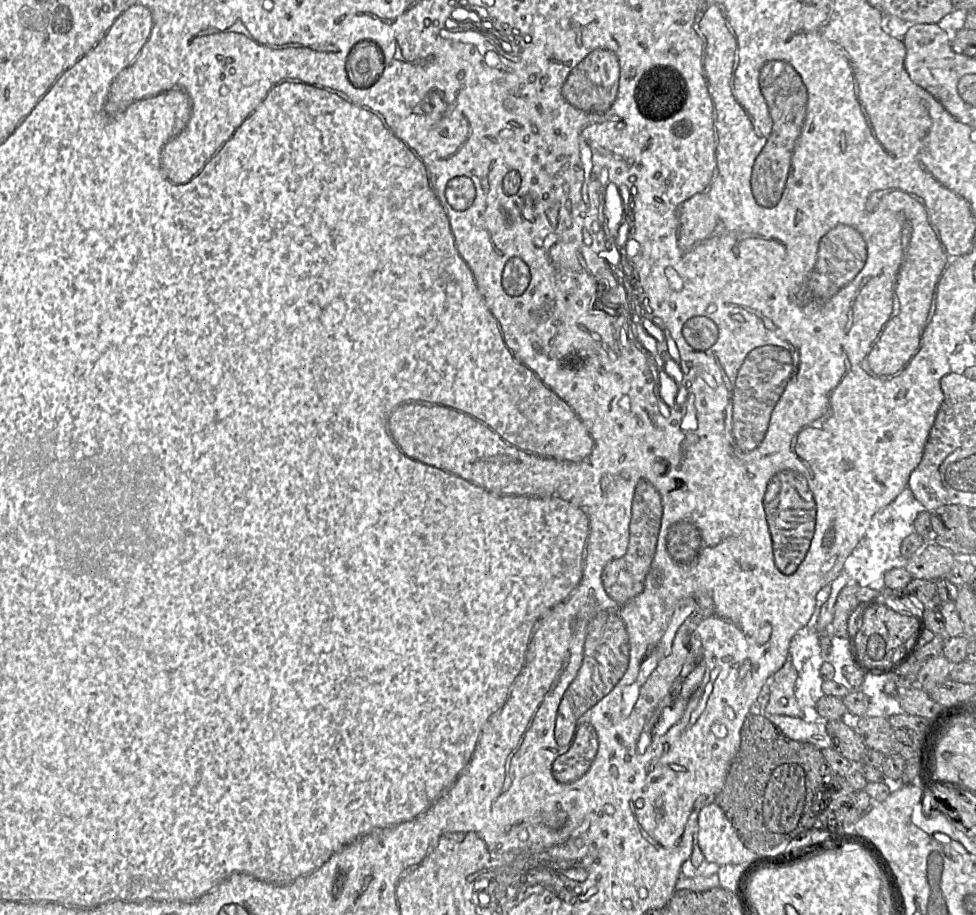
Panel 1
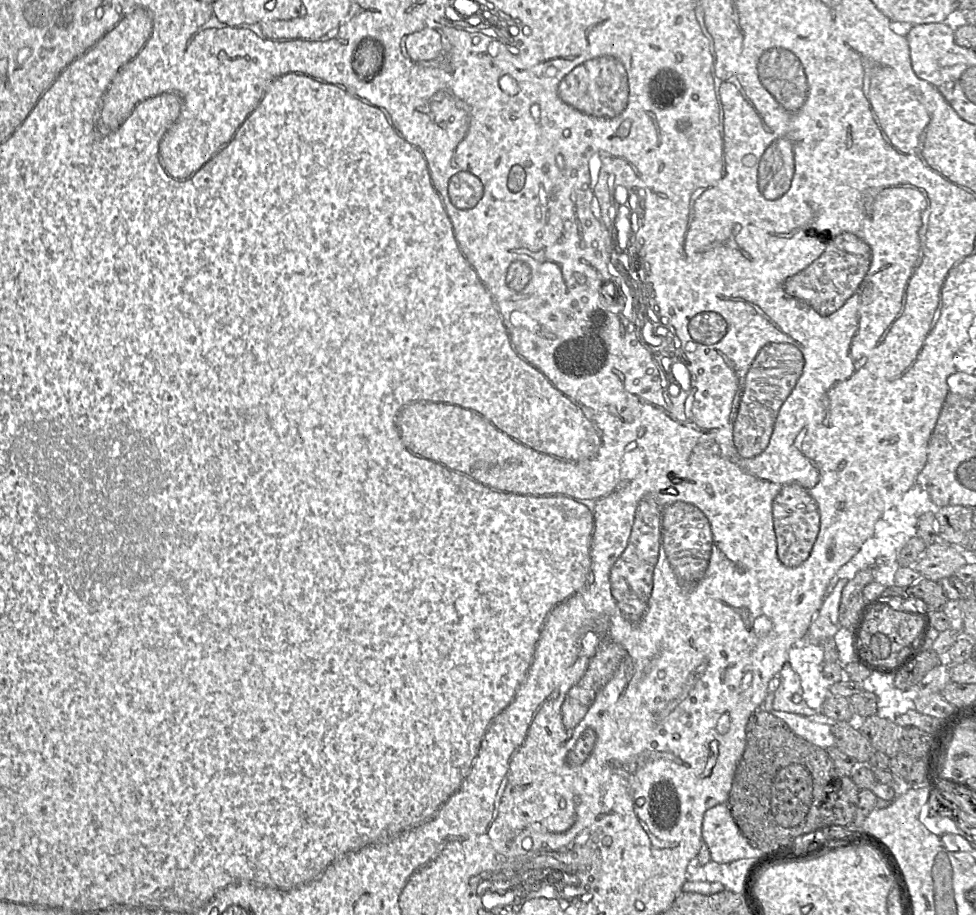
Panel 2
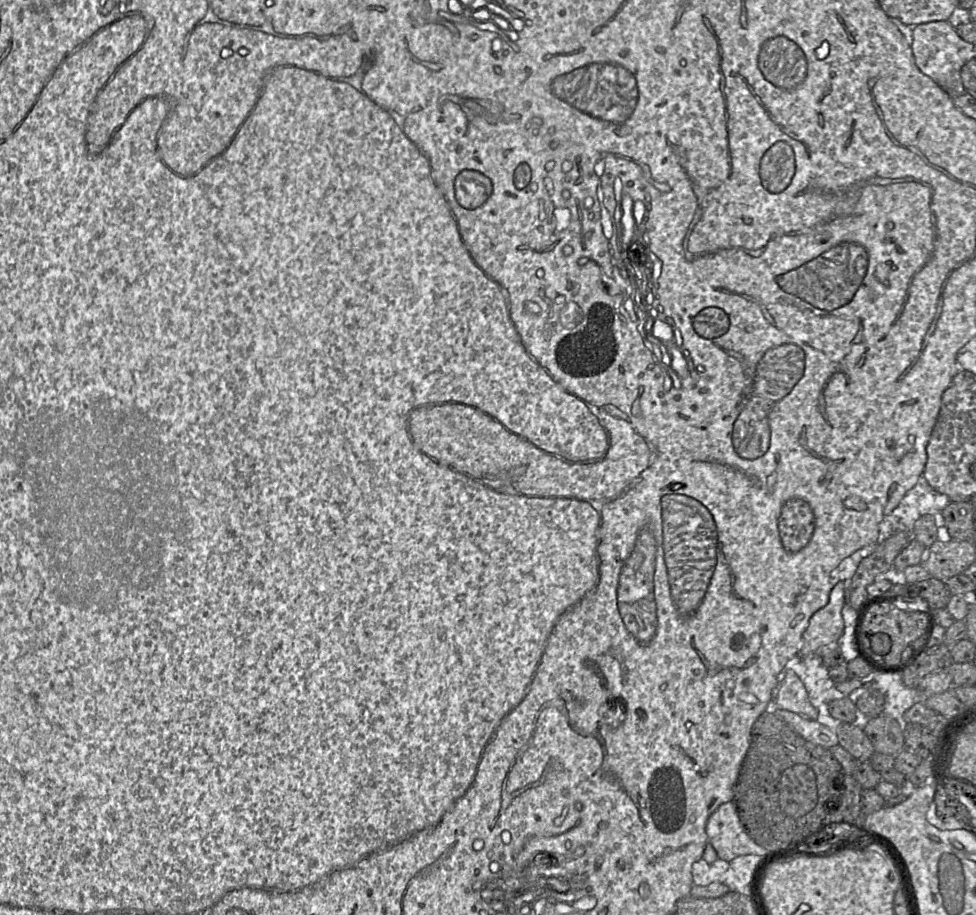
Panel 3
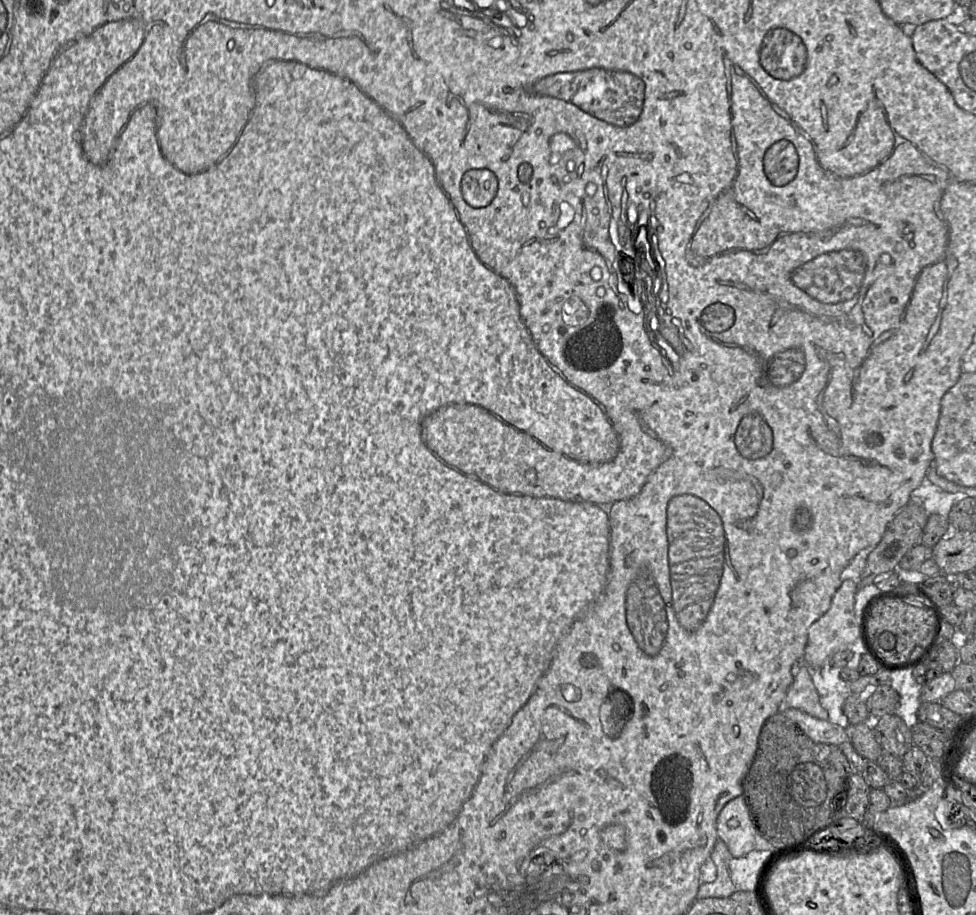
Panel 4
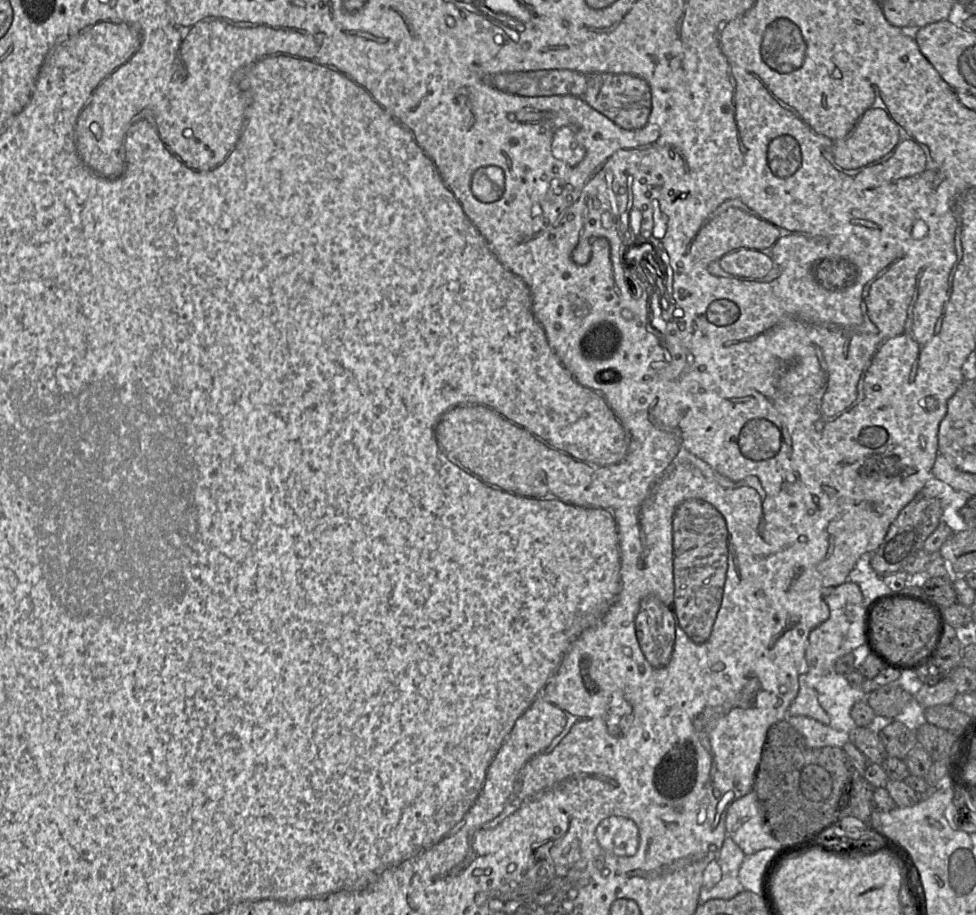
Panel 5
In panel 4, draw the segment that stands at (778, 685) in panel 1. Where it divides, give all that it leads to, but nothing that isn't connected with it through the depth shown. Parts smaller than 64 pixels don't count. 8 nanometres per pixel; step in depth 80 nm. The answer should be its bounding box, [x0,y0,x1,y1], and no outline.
[781,662,828,720]

